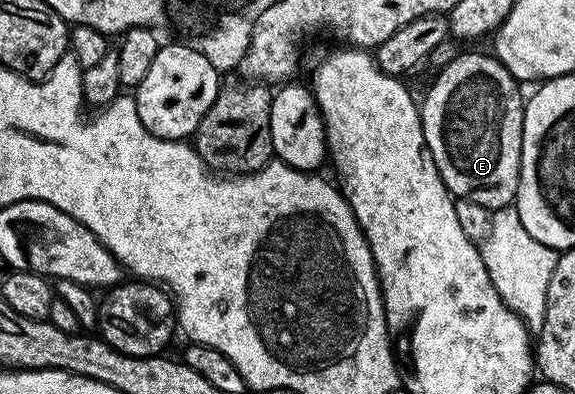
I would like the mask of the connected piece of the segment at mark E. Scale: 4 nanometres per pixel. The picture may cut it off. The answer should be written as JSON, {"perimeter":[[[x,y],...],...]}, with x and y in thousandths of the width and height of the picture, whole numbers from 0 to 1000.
{"perimeter":[[[854,135],[849,137],[800,137],[795,147],[786,147],[765,178],[765,190],[751,208],[751,221],[737,239],[737,259],[729,261],[730,312],[737,353],[744,368],[748,396],[765,439],[765,454],[772,459],[772,472],[788,505],[838,518],[847,533],[871,533],[877,523],[889,523],[896,515],[901,487],[901,457],[904,454],[904,409],[908,406],[908,315],[911,312],[911,261],[913,241],[904,241],[906,221],[901,216],[890,185],[877,170],[866,150]]]}

